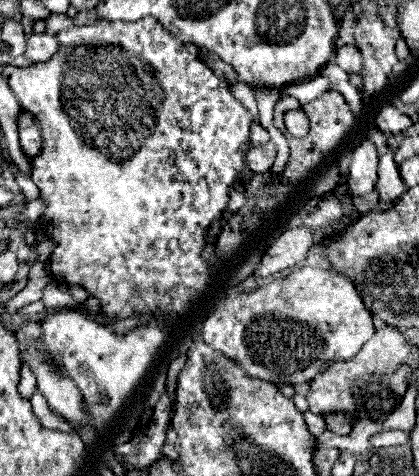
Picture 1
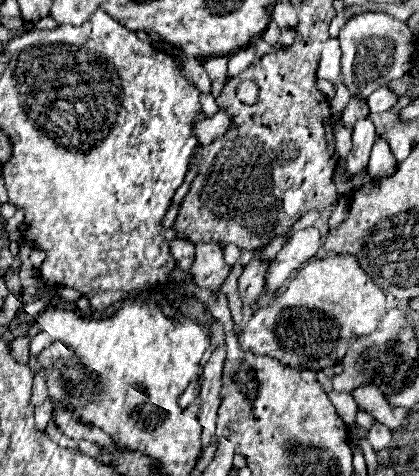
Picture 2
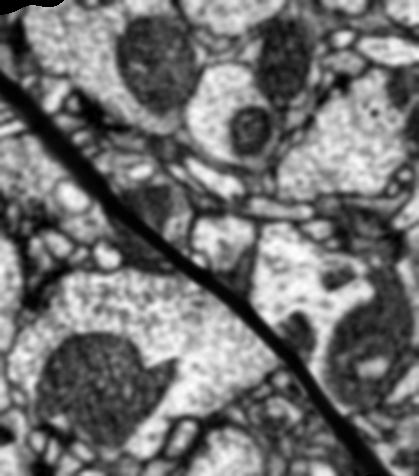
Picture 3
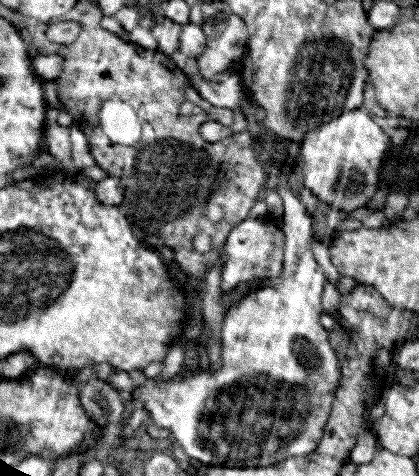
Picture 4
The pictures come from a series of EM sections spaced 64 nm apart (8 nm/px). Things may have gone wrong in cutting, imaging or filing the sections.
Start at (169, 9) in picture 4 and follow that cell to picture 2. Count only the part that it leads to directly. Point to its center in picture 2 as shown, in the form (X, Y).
(384, 99)

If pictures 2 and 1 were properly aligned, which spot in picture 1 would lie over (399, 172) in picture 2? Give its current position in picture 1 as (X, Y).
(402, 200)

